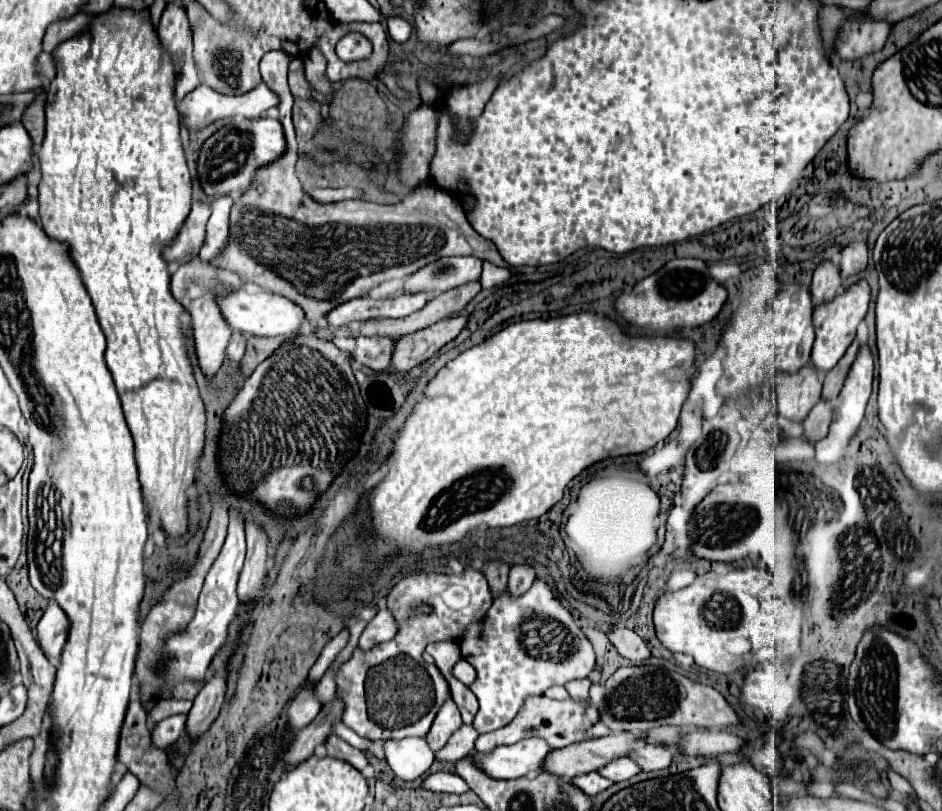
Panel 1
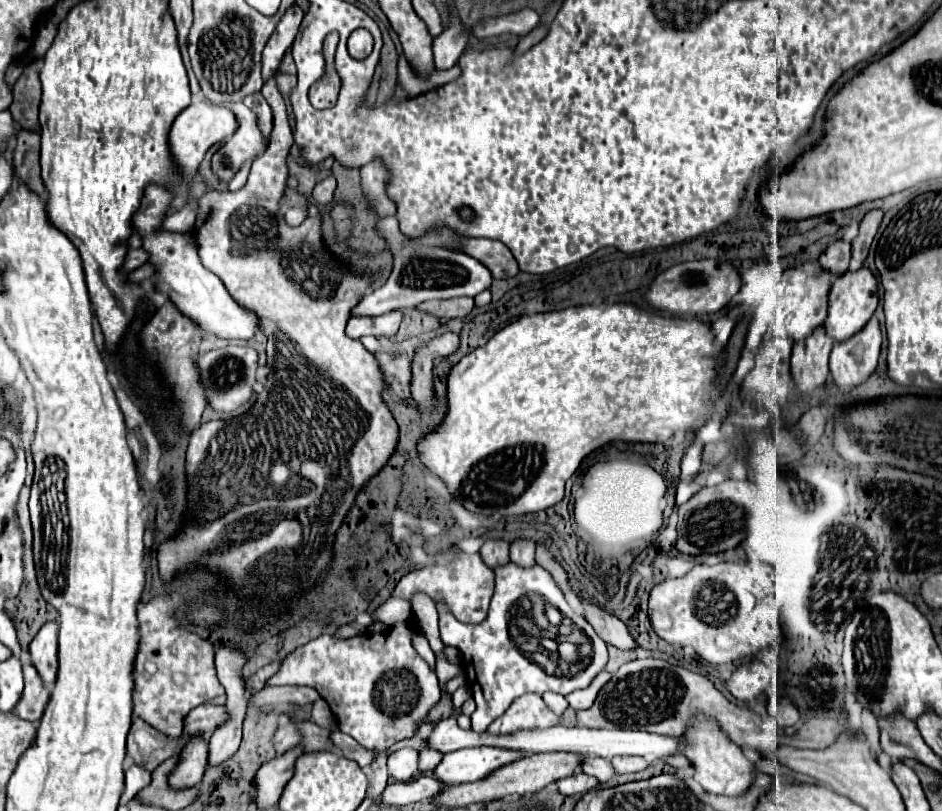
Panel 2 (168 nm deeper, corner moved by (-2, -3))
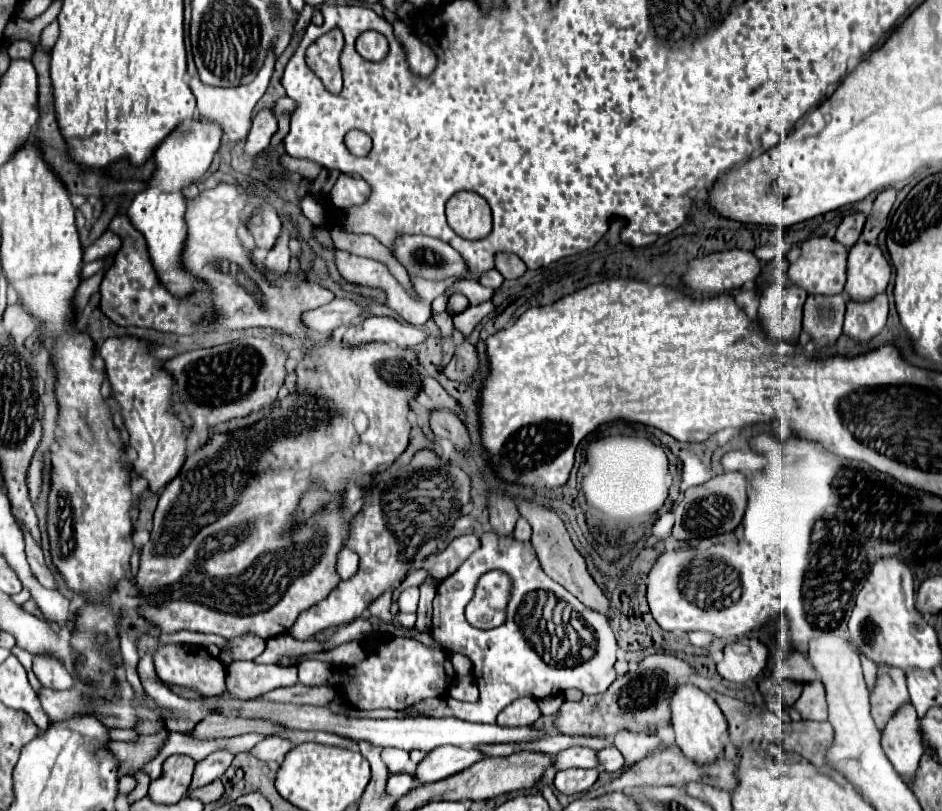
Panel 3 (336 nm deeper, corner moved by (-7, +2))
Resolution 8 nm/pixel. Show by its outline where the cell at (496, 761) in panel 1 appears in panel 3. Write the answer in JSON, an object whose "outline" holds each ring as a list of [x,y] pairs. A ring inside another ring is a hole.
{"outline":[[[440,746],[432,750],[416,768],[416,778],[420,784],[430,784],[438,780],[446,780],[480,762],[484,752],[478,748],[456,748],[456,746]]]}

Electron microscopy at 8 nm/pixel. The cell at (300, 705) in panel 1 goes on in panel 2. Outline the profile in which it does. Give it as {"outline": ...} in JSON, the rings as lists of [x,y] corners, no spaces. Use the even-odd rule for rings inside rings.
{"outline":[[[291,719],[291,721],[289,721],[289,725],[279,727],[279,729],[275,731],[275,735],[273,735],[273,745],[275,745],[277,755],[283,755],[283,753],[287,753],[287,749],[291,751],[291,749],[295,749],[295,747],[299,745],[301,735],[299,735],[299,731],[297,731],[295,723],[297,723],[297,721],[295,721],[295,719]]]}

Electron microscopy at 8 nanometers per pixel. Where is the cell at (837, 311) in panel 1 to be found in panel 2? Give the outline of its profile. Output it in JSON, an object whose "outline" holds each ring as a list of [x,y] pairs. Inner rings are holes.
{"outline":[[[867,267],[839,275],[833,281],[831,293],[829,293],[829,315],[825,319],[827,333],[831,333],[831,337],[835,341],[843,341],[843,339],[851,337],[853,333],[857,333],[859,329],[863,329],[863,325],[867,325],[867,321],[871,319],[871,315],[875,313],[875,309],[879,305],[879,293],[877,291],[879,291],[877,279]]]}

